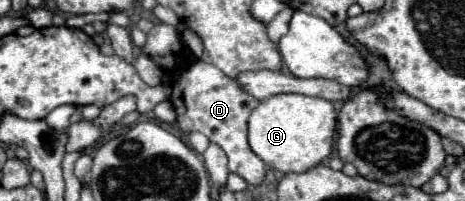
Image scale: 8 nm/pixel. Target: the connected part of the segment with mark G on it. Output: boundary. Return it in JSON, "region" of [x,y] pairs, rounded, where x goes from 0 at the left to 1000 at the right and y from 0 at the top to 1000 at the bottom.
{"region":[[[639,463],[587,473],[561,502],[535,582],[535,731],[561,801],[604,861],[652,861],[712,771],[720,632],[725,582],[712,502]]]}

